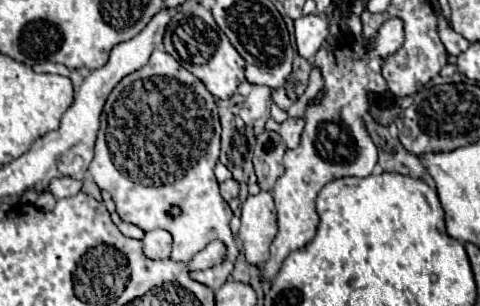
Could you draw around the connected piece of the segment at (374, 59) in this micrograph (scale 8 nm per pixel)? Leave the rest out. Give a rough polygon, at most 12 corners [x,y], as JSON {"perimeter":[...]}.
{"perimeter":[[392,17],[370,43],[326,41],[300,145],[272,189],[278,233],[262,281],[314,239],[326,183],[378,161],[364,115],[402,45]]}

